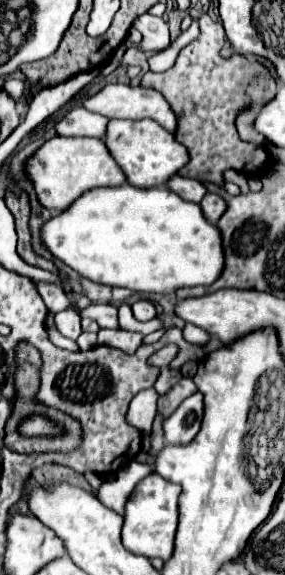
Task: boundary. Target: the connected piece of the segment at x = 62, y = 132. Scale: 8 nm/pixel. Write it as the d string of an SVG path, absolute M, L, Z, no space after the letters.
M73 108L57 124L57 134L59 136L93 136L93 138L105 138L107 122L109 122L107 116L99 116L99 114L89 112L85 108Z

